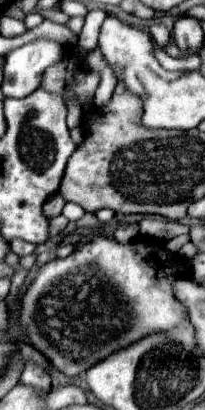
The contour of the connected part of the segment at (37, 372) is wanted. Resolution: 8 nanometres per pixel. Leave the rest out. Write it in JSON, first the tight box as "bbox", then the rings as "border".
{"bbox":[20,362,50,394],"border":[[[26,362],[24,372],[20,376],[20,382],[24,386],[30,386],[30,388],[38,390],[40,394],[46,394],[50,390],[50,376],[40,366],[36,366],[32,362]]]}

